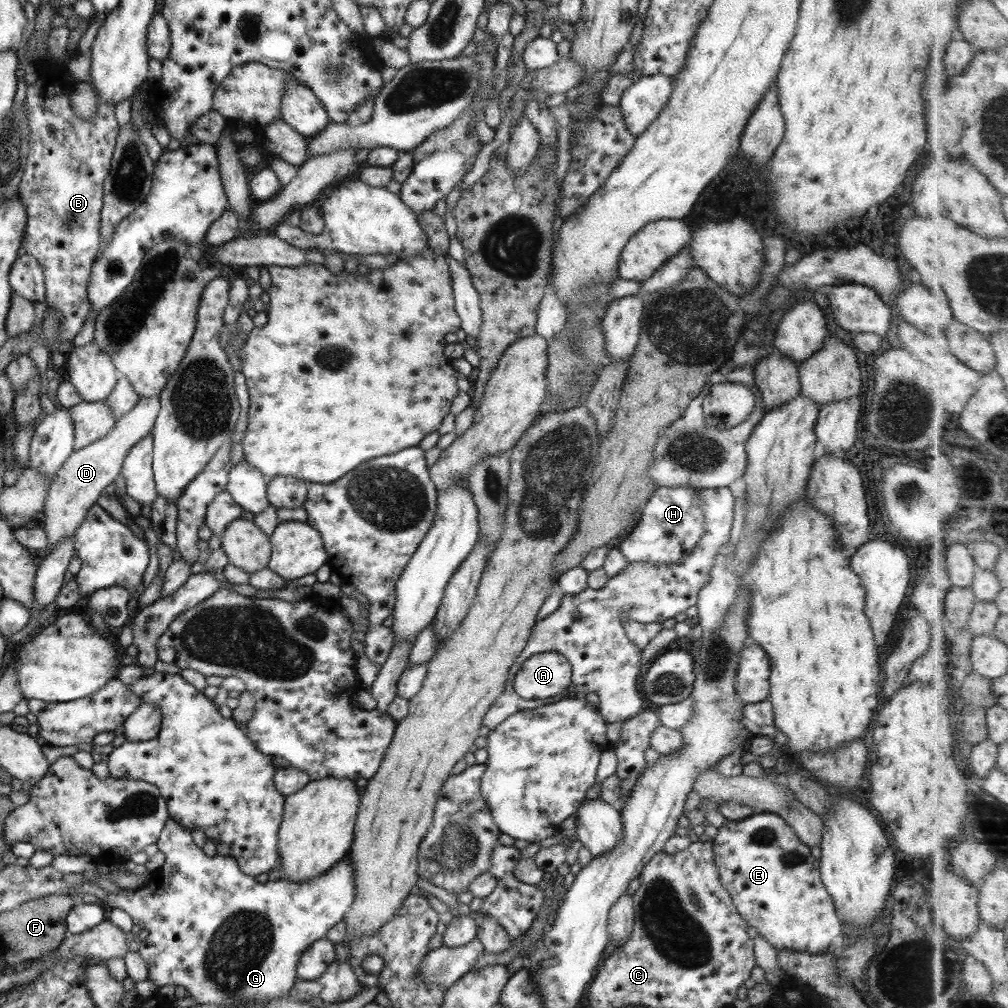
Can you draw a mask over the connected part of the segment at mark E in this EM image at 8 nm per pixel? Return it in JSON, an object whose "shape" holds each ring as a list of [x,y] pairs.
{"shape":[[[764,811],[747,816],[739,822],[725,820],[717,828],[712,840],[713,863],[717,869],[719,884],[727,891],[739,917],[757,930],[775,949],[807,952],[809,955],[821,955],[827,951],[831,940],[843,934],[845,924],[837,914],[829,893],[823,887],[818,862],[811,857],[810,848],[805,846],[790,826],[779,816]]]}

